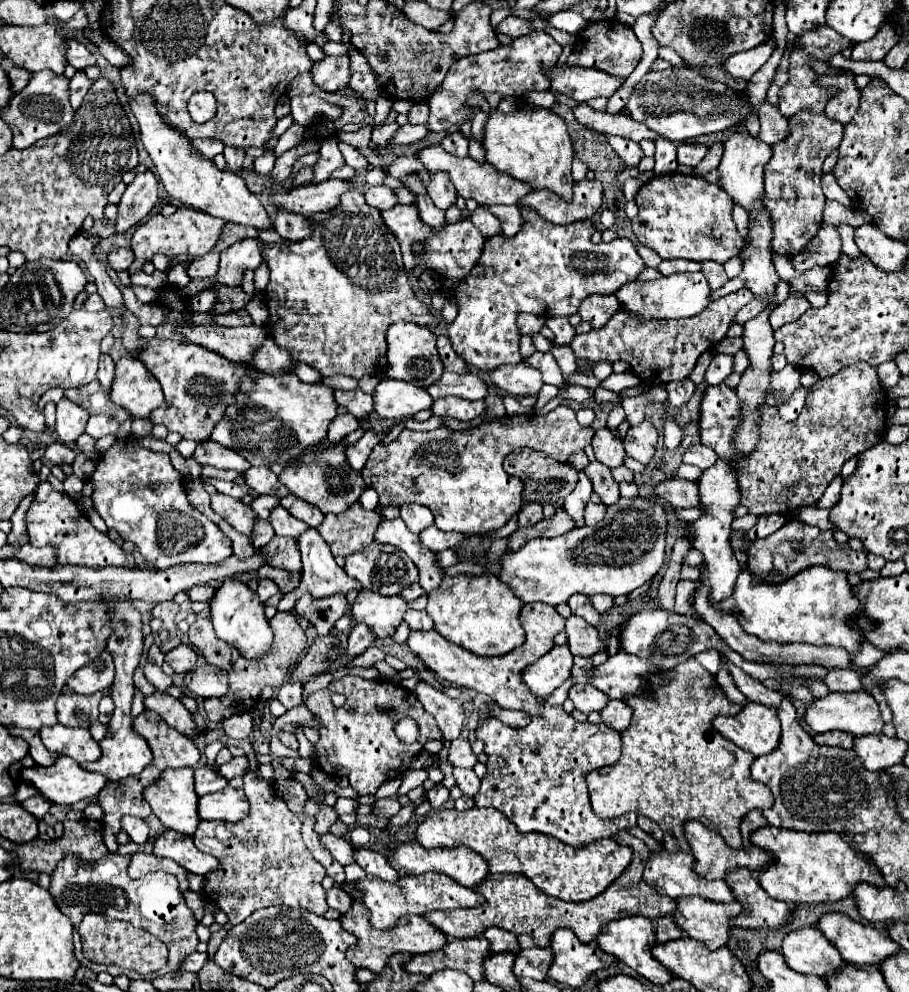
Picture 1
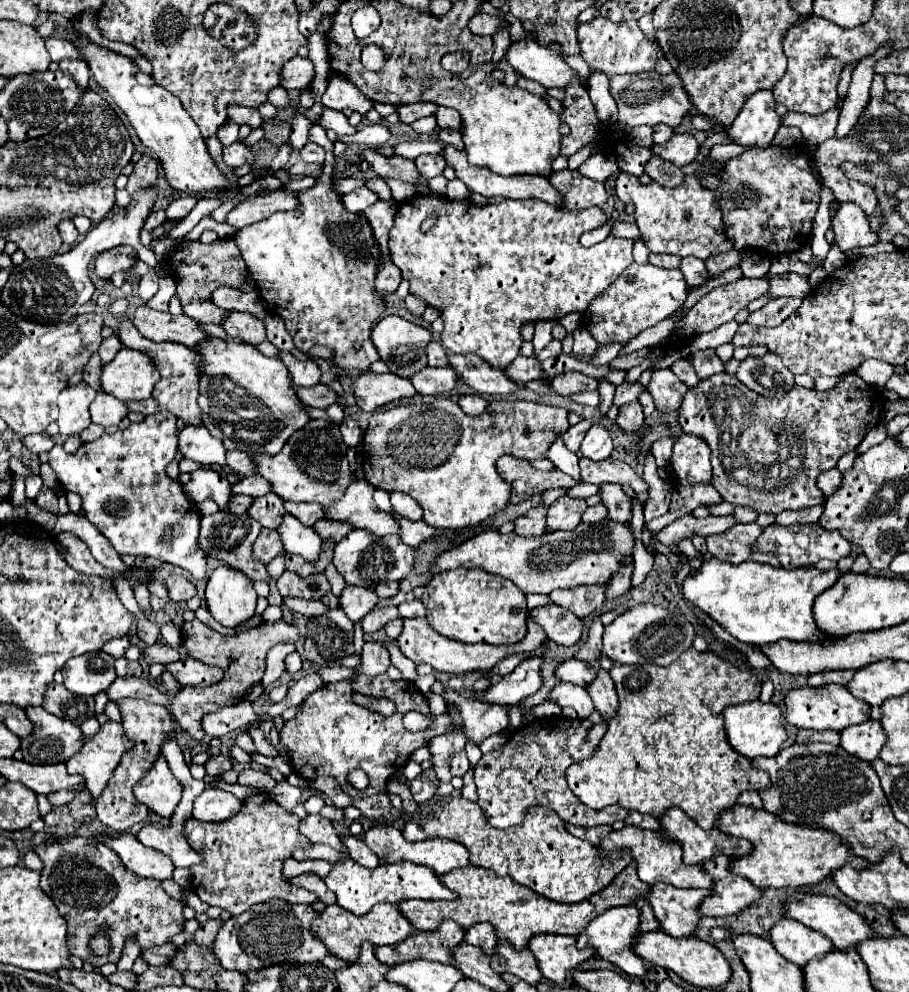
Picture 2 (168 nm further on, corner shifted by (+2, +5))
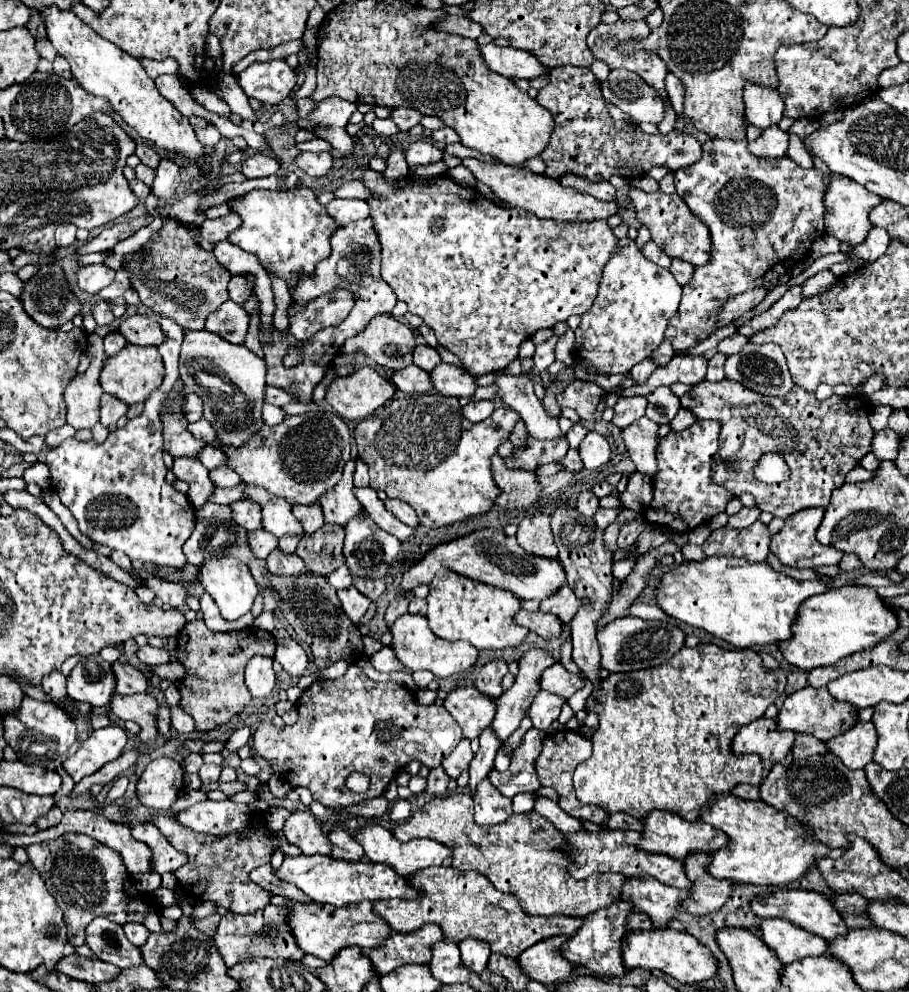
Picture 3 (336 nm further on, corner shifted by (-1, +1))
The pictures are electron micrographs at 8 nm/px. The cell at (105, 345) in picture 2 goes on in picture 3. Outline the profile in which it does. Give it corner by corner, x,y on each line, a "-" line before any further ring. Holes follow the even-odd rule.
112,332
112,334
104,336
104,352
106,352
106,356
116,356
116,352
120,352
124,346
126,346
126,340
124,340
122,334

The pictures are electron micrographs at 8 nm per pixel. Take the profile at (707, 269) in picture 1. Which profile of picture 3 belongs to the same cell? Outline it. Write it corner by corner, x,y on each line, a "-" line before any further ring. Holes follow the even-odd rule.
672,260
670,272
674,274
674,278
676,278
676,282
680,286
686,286
688,280
692,278
692,274
694,274
694,266
688,264
688,262
684,262
684,260

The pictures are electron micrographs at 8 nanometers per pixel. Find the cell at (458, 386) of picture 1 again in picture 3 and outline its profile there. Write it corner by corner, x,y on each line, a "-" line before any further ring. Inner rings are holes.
408,366
400,372
394,372
394,376
390,378
392,384
408,394
426,394
432,392
432,380
428,378
426,370
420,370
418,366

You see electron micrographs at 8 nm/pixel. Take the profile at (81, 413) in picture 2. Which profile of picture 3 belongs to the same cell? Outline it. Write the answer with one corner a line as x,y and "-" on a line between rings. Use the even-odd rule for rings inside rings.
98,334
88,336
90,342
90,368
84,374
78,374
70,386
64,392
64,402
66,402
66,418
68,424
76,430
82,428
92,428
98,422
100,416
100,370
104,364
104,350
102,350
102,338

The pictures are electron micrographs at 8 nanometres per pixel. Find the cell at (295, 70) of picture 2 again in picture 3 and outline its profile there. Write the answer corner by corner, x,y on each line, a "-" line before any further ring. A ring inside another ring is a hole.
284,60
254,62
238,74
238,82
250,98
266,104
278,104
292,94
298,74

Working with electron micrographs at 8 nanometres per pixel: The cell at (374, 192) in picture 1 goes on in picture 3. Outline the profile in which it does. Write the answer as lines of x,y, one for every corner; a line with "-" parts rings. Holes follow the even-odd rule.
336,198
326,206
326,210
332,218
336,218
336,222
340,226
346,226
350,222
364,220
370,216
370,206
366,200
340,200
340,198

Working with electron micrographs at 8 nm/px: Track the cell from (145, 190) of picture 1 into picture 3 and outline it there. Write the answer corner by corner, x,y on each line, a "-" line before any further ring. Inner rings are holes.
138,144
136,146
136,156
140,158
142,164
146,164
152,170
156,170
158,164
160,164
160,154
152,146
148,146
148,144

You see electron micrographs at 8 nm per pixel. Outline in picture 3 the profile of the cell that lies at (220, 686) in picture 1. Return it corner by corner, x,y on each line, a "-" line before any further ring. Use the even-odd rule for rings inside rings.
168,662
168,664
162,664
162,666
154,666
152,672
174,682
174,684
184,680
184,666
180,666
180,662

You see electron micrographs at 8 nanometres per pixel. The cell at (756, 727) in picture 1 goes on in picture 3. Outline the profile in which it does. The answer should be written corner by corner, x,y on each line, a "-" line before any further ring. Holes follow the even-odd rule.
758,718
738,730
732,740
732,752
736,756
742,754
758,754
762,760
780,762
794,744
794,732
780,730
776,720

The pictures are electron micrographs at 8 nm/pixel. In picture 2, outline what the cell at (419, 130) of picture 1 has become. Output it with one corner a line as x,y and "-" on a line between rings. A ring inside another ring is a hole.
377,122
377,124
369,124
361,130
357,130
353,135
337,136
336,141
341,141
346,144
359,144
359,146
369,146
369,148
379,148
383,144
387,144
391,136
391,130
383,124
383,122

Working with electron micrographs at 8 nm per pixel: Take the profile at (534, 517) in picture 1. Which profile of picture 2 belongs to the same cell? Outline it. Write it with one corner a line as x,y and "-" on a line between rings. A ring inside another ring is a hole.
537,506
531,508
527,514
519,516
515,520
515,534
525,536
525,538
539,538
543,534
547,534
547,524
545,524
545,516
547,516
547,508
545,506

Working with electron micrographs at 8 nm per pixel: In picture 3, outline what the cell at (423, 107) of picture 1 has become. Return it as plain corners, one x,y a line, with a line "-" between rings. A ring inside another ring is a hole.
394,108
392,110
392,120
396,122
396,126
402,132
408,132
412,126
416,126
422,120
422,116
424,114
420,114
418,110
412,110
412,108

